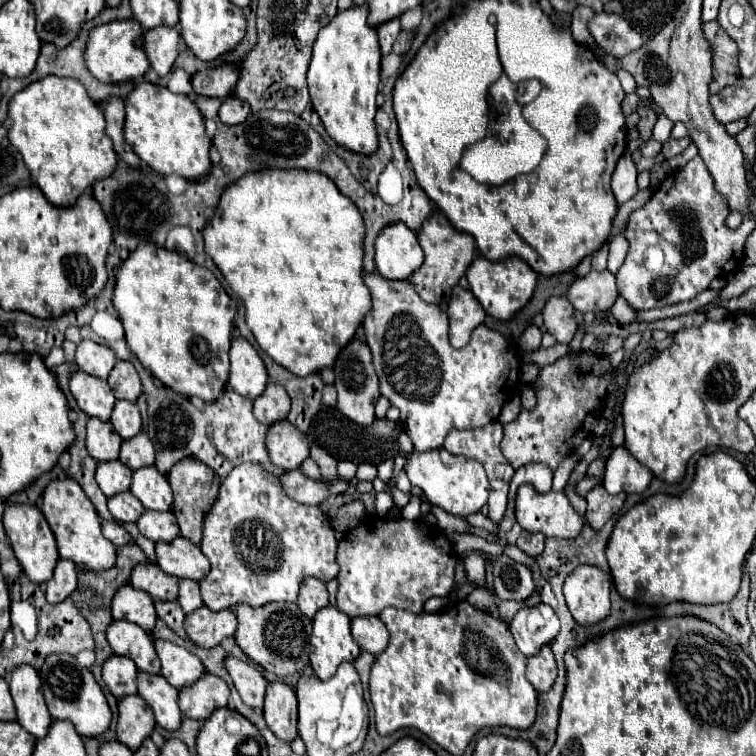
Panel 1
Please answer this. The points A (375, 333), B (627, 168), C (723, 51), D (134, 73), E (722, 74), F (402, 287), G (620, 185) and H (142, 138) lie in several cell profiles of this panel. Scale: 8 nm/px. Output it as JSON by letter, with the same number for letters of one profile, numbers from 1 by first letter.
{"A":1,"B":2,"C":3,"D":4,"E":3,"F":1,"G":2,"H":5}

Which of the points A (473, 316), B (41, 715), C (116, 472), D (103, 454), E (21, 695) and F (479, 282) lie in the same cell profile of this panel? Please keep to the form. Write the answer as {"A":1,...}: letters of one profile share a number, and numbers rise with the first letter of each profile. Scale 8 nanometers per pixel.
{"A":1,"B":2,"C":3,"D":4,"E":2,"F":5}

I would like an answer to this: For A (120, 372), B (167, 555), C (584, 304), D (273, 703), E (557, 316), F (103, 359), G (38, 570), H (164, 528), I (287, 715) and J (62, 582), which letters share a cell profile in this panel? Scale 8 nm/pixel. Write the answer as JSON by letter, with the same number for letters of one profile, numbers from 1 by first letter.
{"A":1,"B":2,"C":3,"D":4,"E":5,"F":6,"G":7,"H":8,"I":4,"J":9}

